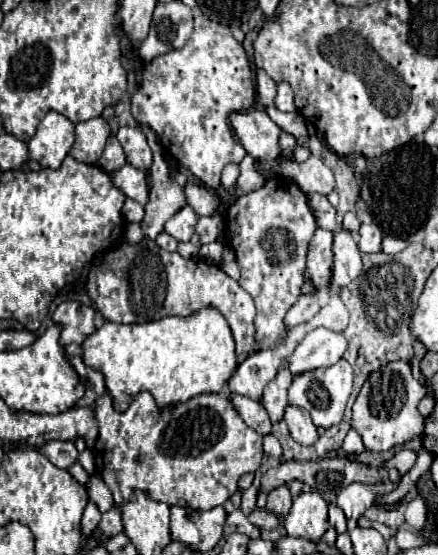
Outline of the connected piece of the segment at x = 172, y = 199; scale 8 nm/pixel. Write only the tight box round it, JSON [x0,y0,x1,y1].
[138,125,186,239]

